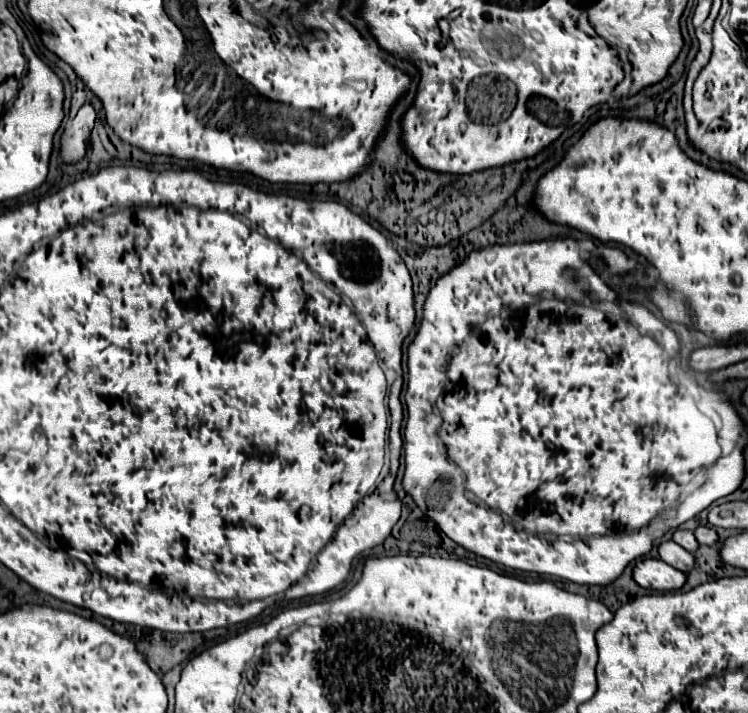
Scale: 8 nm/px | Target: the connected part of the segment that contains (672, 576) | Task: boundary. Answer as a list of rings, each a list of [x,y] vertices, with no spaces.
[[[642,560],[634,566],[634,580],[642,588],[668,592],[680,590],[686,584],[686,574],[672,568],[664,560]]]

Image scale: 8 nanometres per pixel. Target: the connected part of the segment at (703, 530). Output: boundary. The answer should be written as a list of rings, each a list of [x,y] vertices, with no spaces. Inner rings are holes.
[[[700,526],[696,528],[696,538],[700,544],[706,544],[706,546],[716,546],[718,544],[718,534],[714,528],[706,528],[706,526]]]

